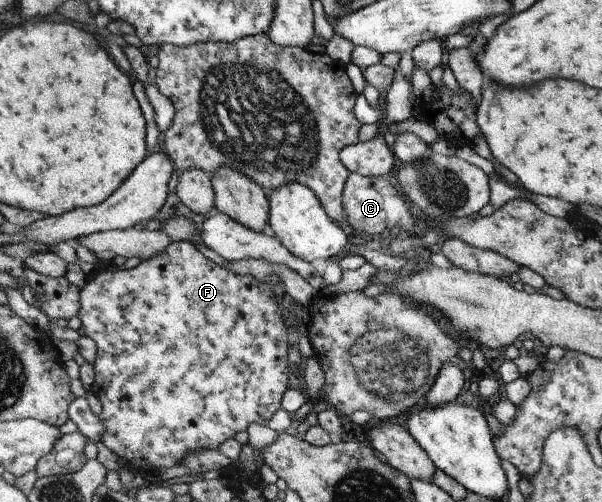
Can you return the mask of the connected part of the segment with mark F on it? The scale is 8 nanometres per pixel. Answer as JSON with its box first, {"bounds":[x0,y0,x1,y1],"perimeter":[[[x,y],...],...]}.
{"bounds":[77,241,288,474],"perimeter":[[[176,241],[166,247],[164,252],[143,260],[132,269],[101,267],[88,276],[81,288],[80,310],[77,316],[82,321],[81,332],[97,344],[97,355],[93,368],[97,372],[94,392],[103,406],[99,417],[104,421],[106,430],[103,443],[115,452],[130,471],[140,474],[153,472],[156,468],[168,468],[180,465],[184,455],[190,451],[218,449],[235,434],[247,430],[252,423],[256,426],[266,425],[272,415],[280,409],[282,394],[288,390],[288,328],[284,324],[278,300],[270,292],[268,283],[258,282],[249,274],[239,275],[222,268],[219,264],[206,258],[194,244],[188,241]]]}

